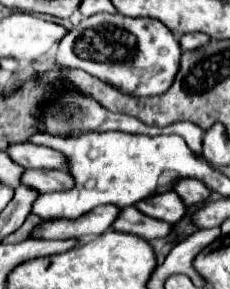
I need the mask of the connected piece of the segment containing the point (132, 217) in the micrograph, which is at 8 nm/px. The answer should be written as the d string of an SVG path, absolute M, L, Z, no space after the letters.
M129 207L121 211L121 217L117 217L117 221L113 223L113 229L121 233L137 235L141 239L155 239L155 237L167 237L171 231L171 225L165 221L147 217L139 213L135 207Z

